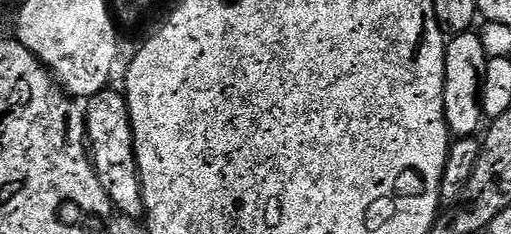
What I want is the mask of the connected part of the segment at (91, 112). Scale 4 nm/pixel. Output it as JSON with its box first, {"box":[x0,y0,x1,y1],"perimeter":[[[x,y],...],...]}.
{"box":[84,87,143,217],"perimeter":[[[114,87],[101,89],[92,95],[84,105],[86,111],[86,140],[90,150],[90,160],[100,179],[100,187],[108,195],[111,206],[119,209],[126,217],[143,216],[142,184],[138,178],[138,160],[134,150],[134,136],[130,112],[125,92],[114,90]]]}

